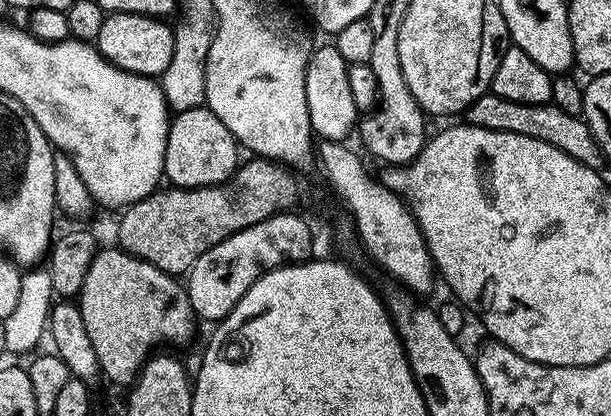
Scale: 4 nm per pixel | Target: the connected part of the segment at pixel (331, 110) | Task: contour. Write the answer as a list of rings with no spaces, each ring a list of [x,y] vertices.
[[[317,44],[313,48],[308,66],[306,67],[306,111],[310,111],[310,123],[313,134],[323,141],[347,142],[348,136],[353,136],[358,125],[358,110],[354,103],[354,91],[350,91],[350,75],[348,74],[348,61],[342,59],[342,51],[336,49],[335,44]]]

